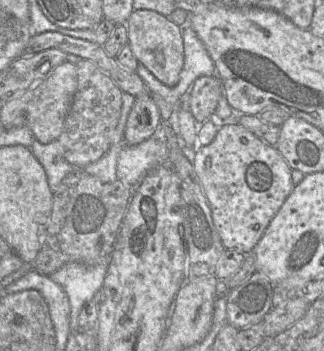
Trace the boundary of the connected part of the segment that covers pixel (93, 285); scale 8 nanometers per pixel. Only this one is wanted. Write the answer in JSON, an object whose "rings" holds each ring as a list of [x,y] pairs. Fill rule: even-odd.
{"rings":[[[68,263],[53,272],[49,277],[66,292],[70,303],[70,331],[76,335],[78,316],[83,305],[94,298],[95,293],[103,287],[108,264],[87,266],[80,263]]]}

